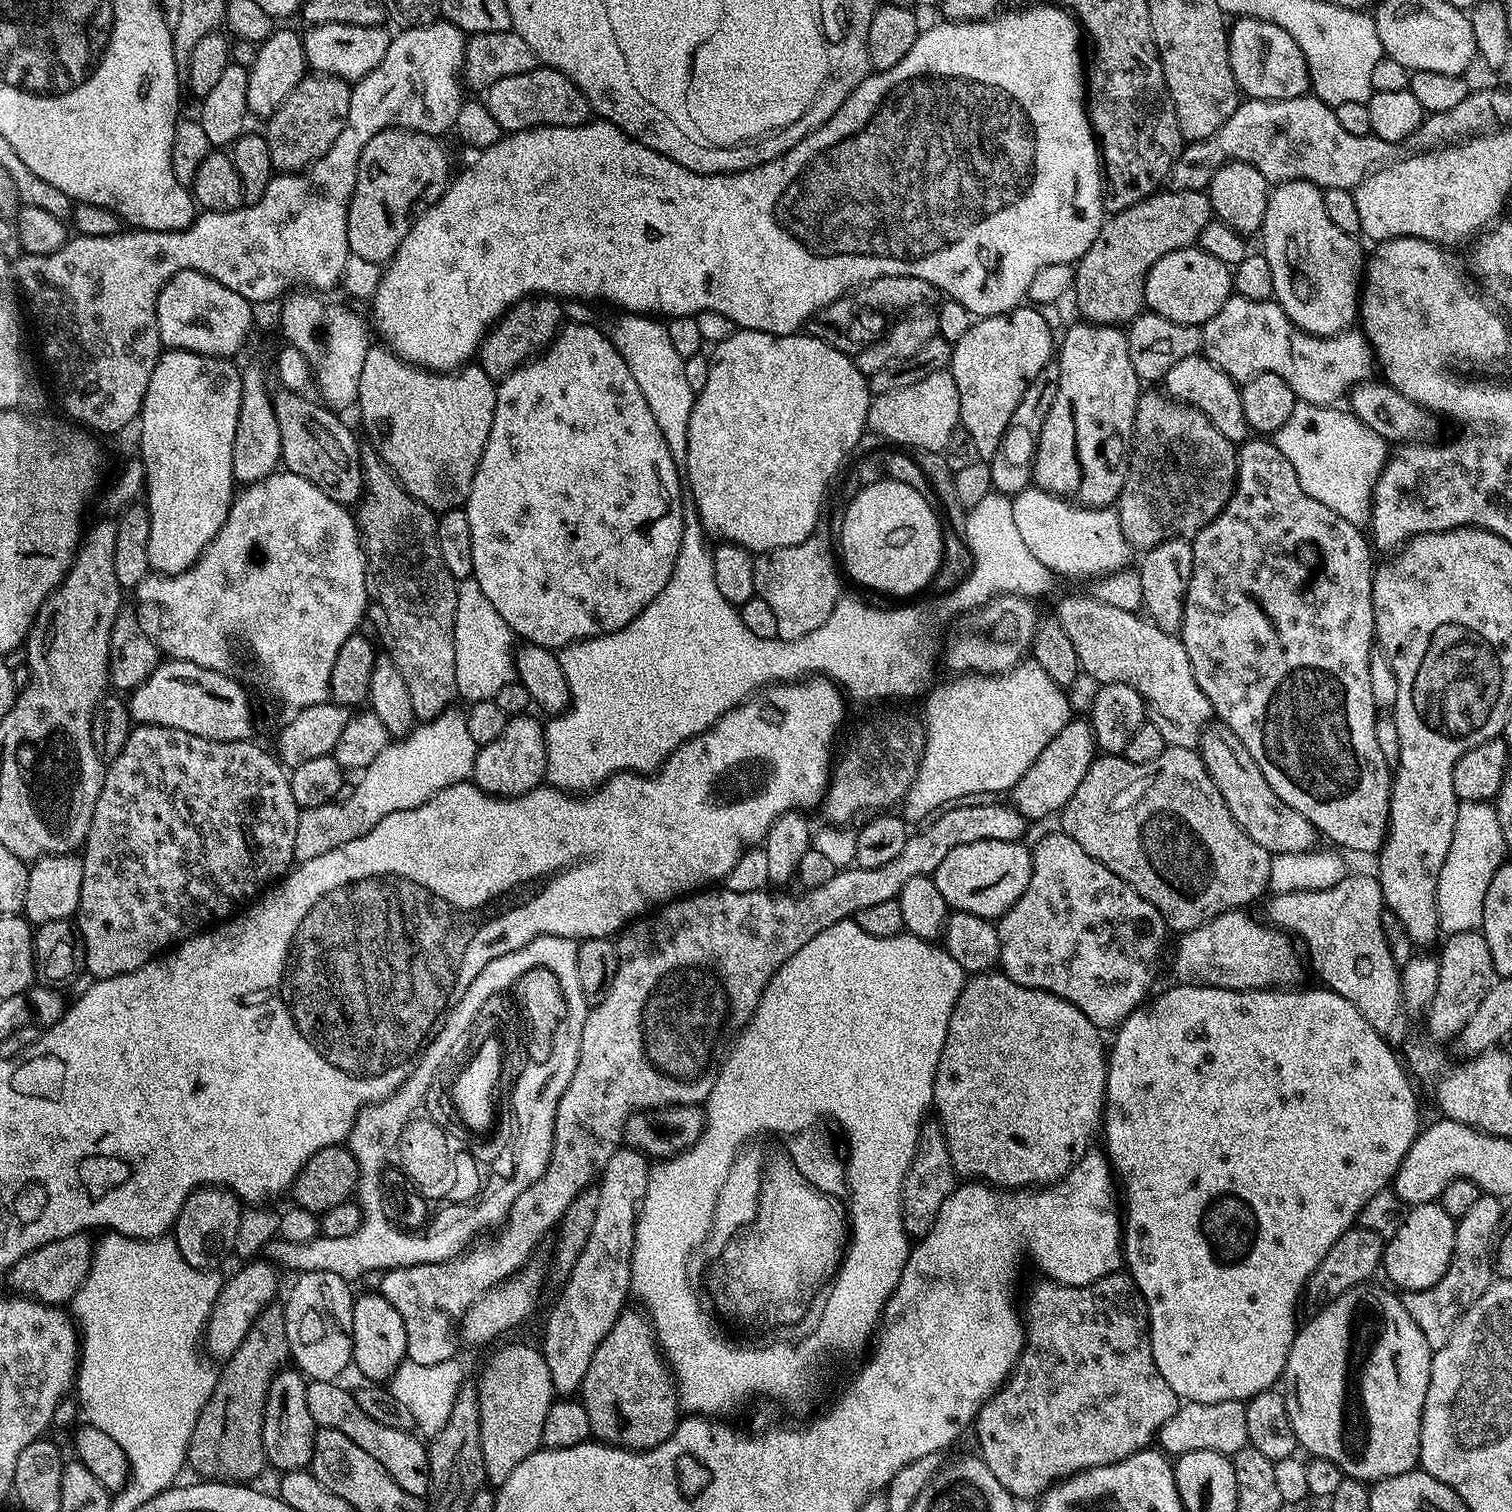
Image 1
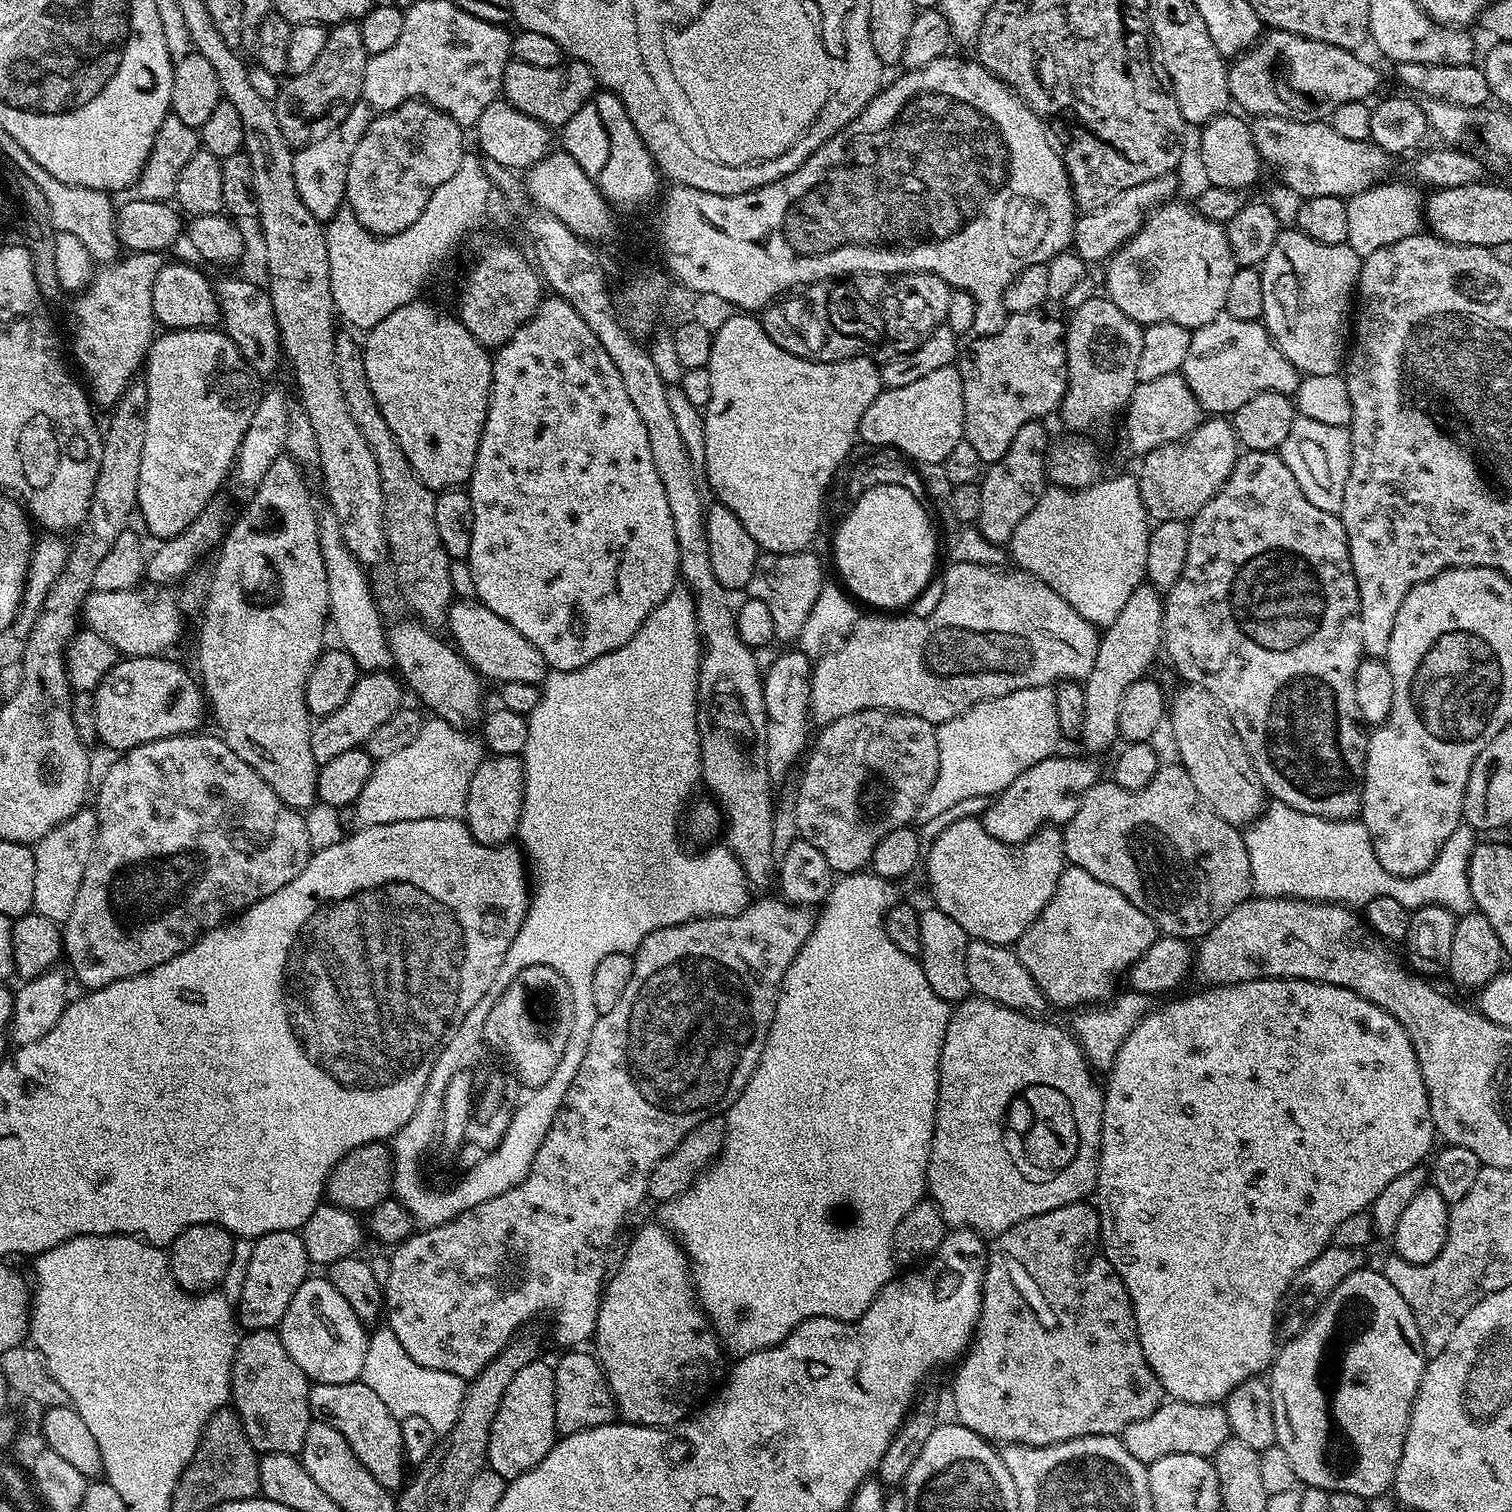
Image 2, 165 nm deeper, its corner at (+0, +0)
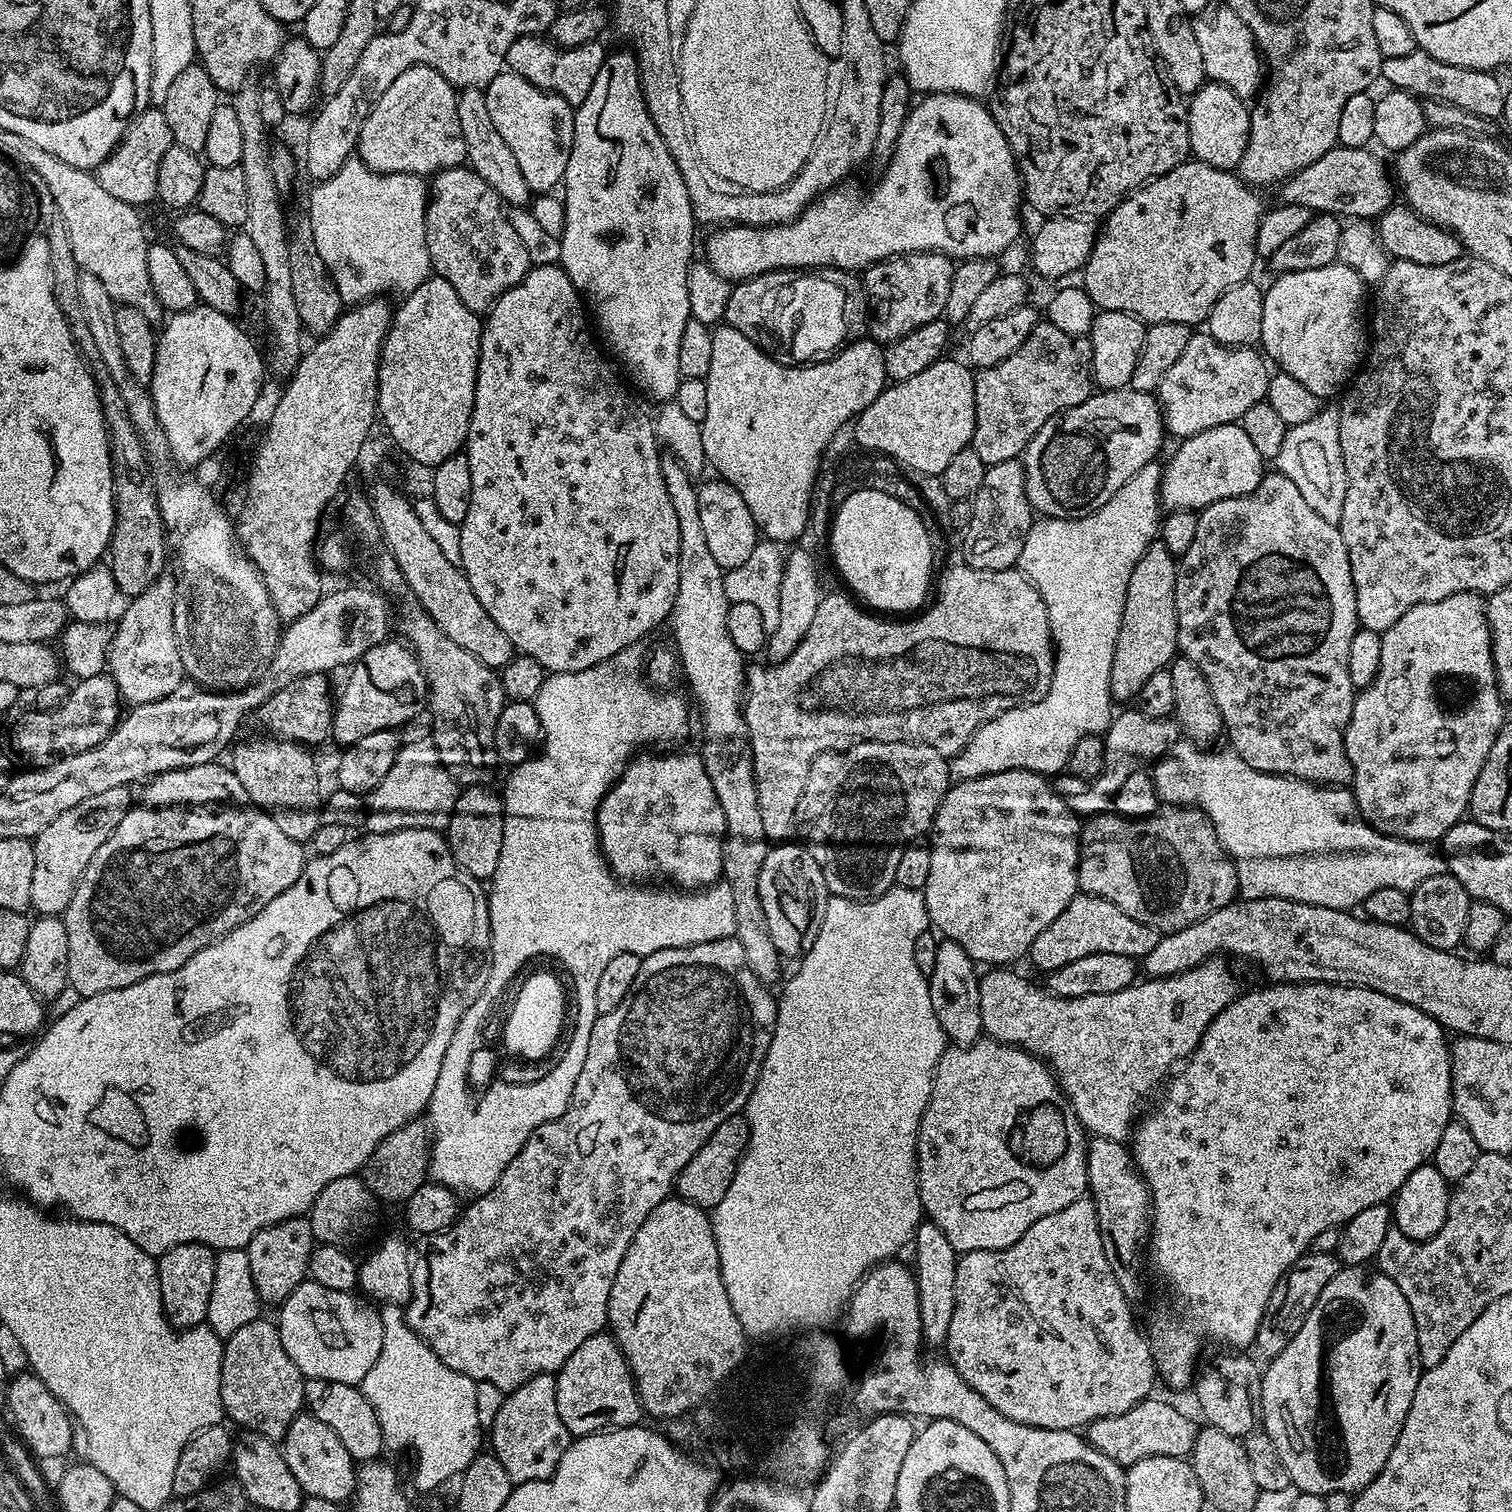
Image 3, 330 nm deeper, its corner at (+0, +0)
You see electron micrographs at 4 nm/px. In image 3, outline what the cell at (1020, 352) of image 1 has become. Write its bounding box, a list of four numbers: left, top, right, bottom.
[970,322,1094,466]

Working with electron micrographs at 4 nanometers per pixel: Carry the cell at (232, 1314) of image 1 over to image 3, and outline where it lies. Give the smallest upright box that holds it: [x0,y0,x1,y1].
[247,1216,314,1306]

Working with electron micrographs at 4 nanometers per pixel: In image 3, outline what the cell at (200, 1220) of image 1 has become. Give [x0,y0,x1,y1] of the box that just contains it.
[157,1244,217,1330]

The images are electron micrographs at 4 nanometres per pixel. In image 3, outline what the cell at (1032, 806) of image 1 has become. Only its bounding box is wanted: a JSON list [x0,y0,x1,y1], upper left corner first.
[1110,542,1178,701]

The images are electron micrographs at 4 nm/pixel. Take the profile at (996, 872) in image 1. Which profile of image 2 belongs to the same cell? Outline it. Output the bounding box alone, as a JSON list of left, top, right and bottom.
[926,819,1066,946]

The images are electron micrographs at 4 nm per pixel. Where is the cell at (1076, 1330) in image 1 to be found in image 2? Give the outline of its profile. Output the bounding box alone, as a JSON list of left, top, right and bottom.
[952,1202,1166,1448]

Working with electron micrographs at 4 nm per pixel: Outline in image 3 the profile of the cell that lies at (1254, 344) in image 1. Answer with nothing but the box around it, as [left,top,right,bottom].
[1158,331,1270,438]

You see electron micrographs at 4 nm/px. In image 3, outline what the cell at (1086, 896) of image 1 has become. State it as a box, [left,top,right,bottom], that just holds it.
[1030,894,1161,974]

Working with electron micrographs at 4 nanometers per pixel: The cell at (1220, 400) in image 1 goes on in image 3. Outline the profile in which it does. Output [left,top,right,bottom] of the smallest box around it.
[1022,386,1166,520]

